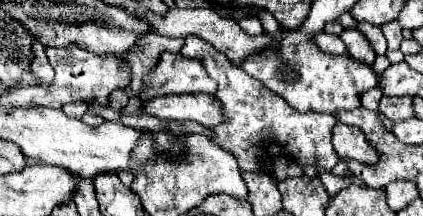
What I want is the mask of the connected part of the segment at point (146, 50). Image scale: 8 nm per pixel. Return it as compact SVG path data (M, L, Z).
M148 34L138 40L138 44L126 54L124 66L130 68L130 90L134 96L138 96L138 90L142 90L142 78L146 72L154 68L154 62L158 62L162 50L170 50L178 54L184 46L184 38L166 38L158 34Z

